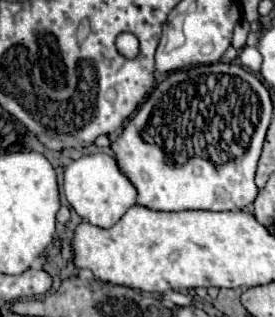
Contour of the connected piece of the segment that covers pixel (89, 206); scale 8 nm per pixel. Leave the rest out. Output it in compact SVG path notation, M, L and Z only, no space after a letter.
M105 153L83 155L81 159L73 161L65 169L63 193L65 193L67 201L71 203L71 207L75 209L75 213L83 221L87 221L95 227L101 227L101 229L113 227L125 215L125 211L135 205L135 197L137 197L133 183L119 171L115 159Z

